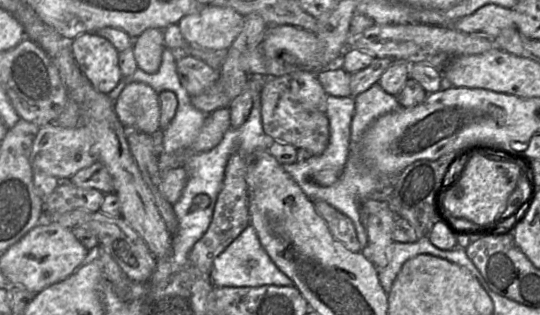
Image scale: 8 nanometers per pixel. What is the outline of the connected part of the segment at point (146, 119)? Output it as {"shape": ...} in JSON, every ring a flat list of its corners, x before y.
{"shape":[[128,82,113,103,120,122,128,129,146,134,159,130,158,93,143,82]]}

